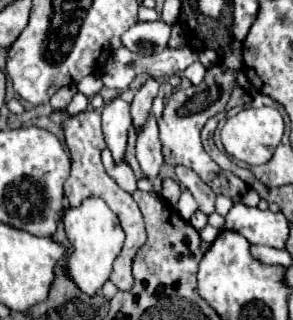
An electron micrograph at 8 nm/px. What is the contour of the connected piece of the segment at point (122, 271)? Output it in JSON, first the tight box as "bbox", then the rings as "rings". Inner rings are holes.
{"bbox":[62,112,146,290],"rings":[[[80,112],[76,116],[68,116],[64,122],[62,122],[62,128],[64,128],[64,142],[66,142],[66,148],[70,150],[70,158],[72,158],[72,174],[70,178],[66,180],[64,184],[64,192],[66,192],[66,198],[70,202],[70,206],[80,206],[82,200],[90,198],[90,196],[98,196],[102,198],[116,214],[122,224],[122,230],[126,234],[126,240],[124,240],[124,248],[120,252],[120,256],[114,260],[114,270],[110,274],[110,280],[116,284],[118,290],[130,290],[132,284],[134,284],[134,278],[132,278],[132,262],[134,262],[134,256],[138,252],[138,248],[146,242],[146,230],[144,230],[144,218],[140,214],[140,208],[136,206],[136,202],[132,200],[132,196],[128,192],[124,192],[104,170],[102,166],[102,160],[100,160],[100,154],[104,150],[104,136],[102,136],[102,128],[100,128],[100,114],[98,112]]]}

